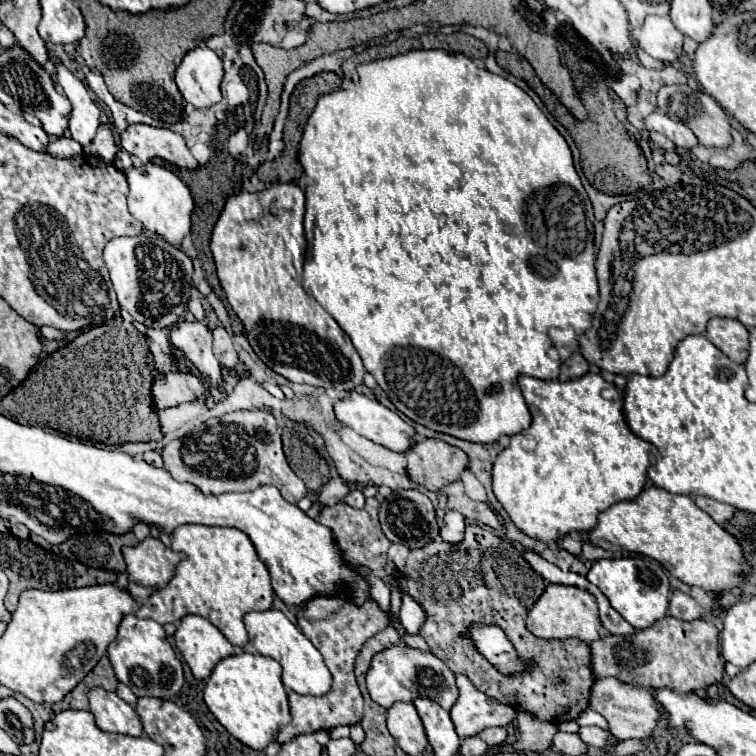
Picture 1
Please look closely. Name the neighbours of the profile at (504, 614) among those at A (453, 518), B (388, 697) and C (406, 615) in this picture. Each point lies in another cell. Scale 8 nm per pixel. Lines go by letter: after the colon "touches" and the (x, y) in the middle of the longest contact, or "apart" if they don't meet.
A: touches (455, 543)
B: touches (441, 660)
C: touches (420, 605)

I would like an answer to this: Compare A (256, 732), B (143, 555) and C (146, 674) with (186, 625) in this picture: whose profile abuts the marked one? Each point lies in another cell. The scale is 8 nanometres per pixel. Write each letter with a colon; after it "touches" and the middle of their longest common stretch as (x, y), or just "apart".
A: touches (216, 664)
B: apart
C: touches (178, 653)

